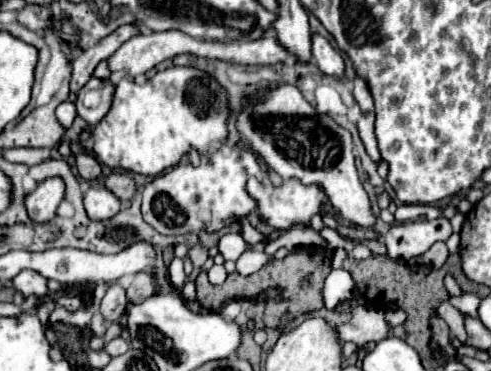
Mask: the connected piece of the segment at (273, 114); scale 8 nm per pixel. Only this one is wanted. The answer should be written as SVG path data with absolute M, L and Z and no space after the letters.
M287 84L269 90L257 104L249 104L245 100L237 128L243 140L247 140L251 148L265 160L265 164L281 178L299 178L303 184L321 184L333 208L345 220L363 228L373 228L377 218L371 212L369 196L355 168L353 140L349 130L341 128L331 116L319 114L315 108L311 108L299 88Z

